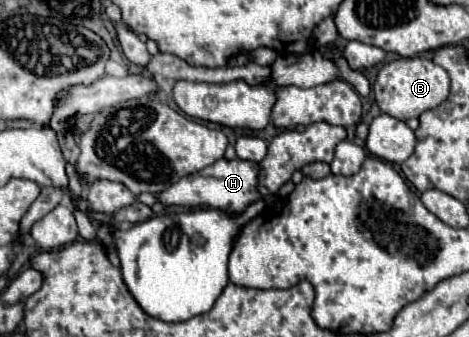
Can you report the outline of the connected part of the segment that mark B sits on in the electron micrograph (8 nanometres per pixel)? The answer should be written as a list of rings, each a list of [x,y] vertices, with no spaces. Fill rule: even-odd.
[[[424,57],[396,59],[384,63],[374,81],[374,97],[380,111],[400,121],[406,121],[410,117],[420,117],[424,111],[438,107],[448,97],[448,91],[450,91],[448,73],[440,65]]]

